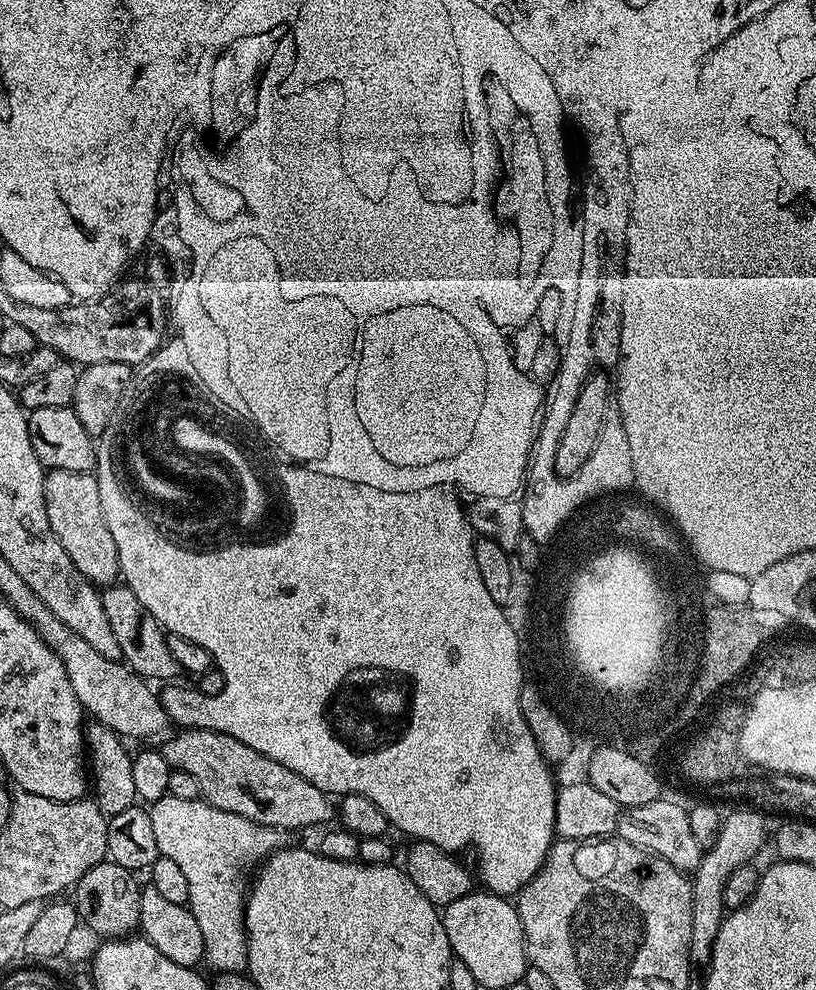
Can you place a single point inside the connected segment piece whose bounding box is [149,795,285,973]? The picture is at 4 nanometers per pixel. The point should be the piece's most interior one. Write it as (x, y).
(212, 847)

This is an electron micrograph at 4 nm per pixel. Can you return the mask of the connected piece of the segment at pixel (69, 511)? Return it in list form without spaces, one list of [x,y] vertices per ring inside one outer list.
[[[54,468],[45,471],[46,518],[50,518],[50,530],[54,530],[58,542],[62,542],[62,550],[70,554],[70,562],[74,562],[74,566],[82,570],[92,584],[111,586],[120,576],[118,546],[114,546],[114,534],[110,534],[106,514],[102,514],[102,497],[98,495],[101,481],[96,481],[94,477],[92,472],[78,470]]]

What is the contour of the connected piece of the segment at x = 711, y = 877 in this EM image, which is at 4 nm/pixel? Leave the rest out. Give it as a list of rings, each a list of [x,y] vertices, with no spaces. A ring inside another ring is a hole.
[[[743,806],[737,812],[723,817],[718,842],[710,846],[701,855],[695,872],[691,873],[692,905],[690,906],[690,946],[688,954],[693,965],[707,965],[714,950],[714,938],[718,938],[718,930],[726,915],[724,907],[724,887],[730,874],[738,870],[738,866],[752,864],[755,856],[764,848],[764,839],[769,839],[770,828],[763,815],[752,806]]]

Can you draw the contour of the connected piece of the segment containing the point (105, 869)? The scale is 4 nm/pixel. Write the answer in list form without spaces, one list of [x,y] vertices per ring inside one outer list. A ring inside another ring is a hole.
[[[105,858],[102,862],[90,866],[90,870],[86,870],[82,878],[78,878],[70,896],[71,903],[76,905],[83,927],[85,924],[90,931],[97,932],[100,938],[131,937],[140,926],[142,884],[135,878],[137,877],[132,870],[116,864],[111,858]]]

